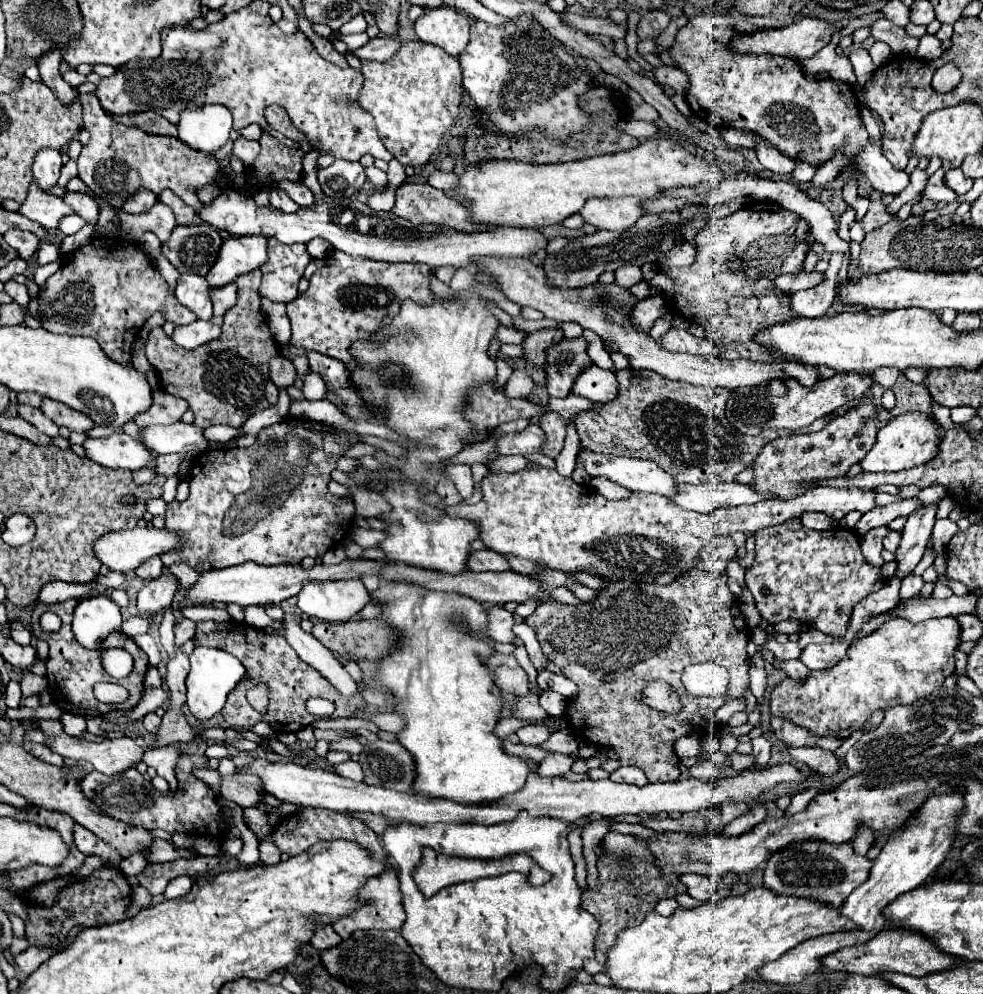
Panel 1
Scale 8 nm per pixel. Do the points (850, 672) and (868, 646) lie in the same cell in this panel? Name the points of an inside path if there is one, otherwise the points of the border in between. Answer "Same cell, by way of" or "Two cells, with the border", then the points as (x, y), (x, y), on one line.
Same cell, by way of (865, 664)

